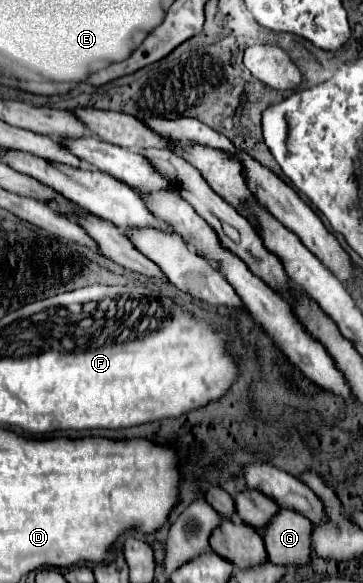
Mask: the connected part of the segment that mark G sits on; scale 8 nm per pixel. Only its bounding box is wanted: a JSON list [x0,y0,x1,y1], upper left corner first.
[260,508,312,564]

